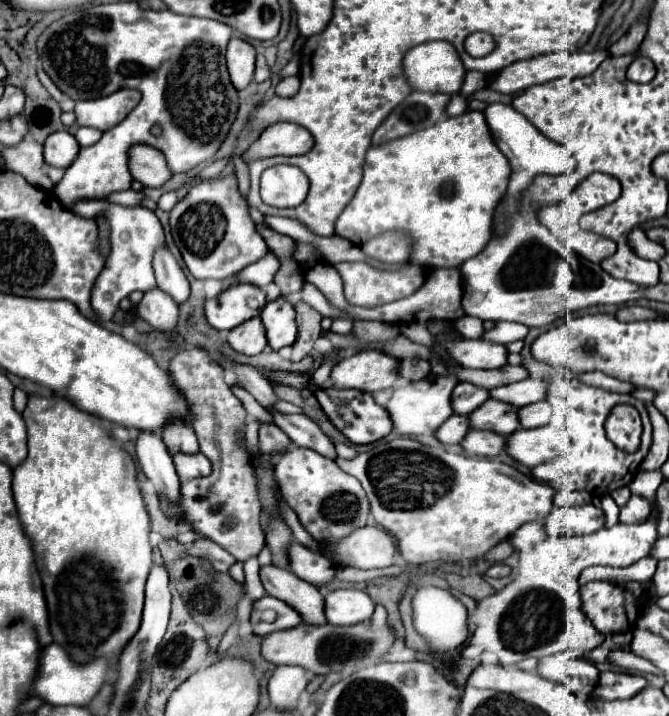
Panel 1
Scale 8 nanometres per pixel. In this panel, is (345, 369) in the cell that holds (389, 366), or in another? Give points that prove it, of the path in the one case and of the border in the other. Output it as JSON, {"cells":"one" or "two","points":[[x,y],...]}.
{"cells":"one","points":[[368,360],[354,374]]}

